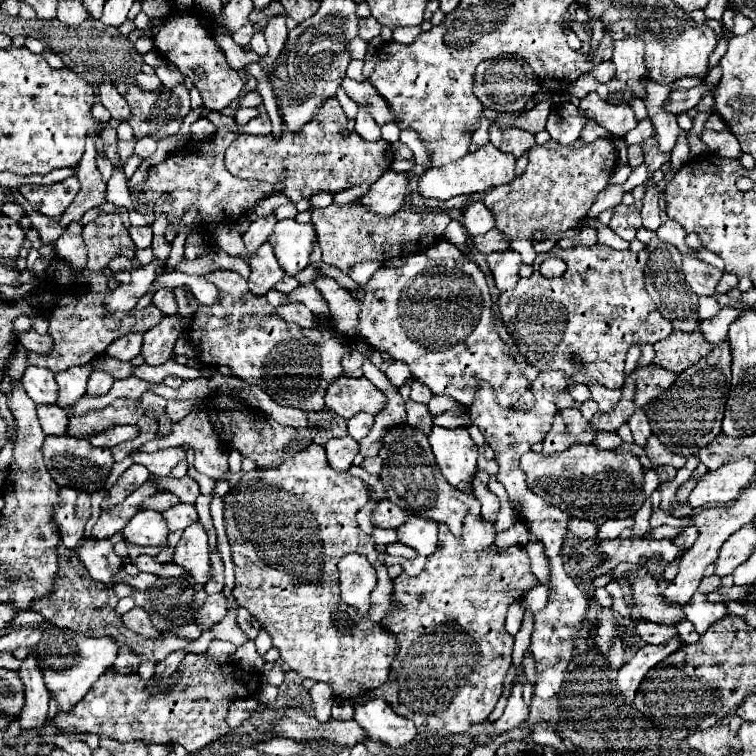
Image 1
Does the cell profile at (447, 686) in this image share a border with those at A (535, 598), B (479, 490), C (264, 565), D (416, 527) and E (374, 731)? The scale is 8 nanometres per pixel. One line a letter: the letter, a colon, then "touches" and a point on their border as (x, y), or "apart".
A: touches (529, 590)
B: touches (485, 520)
C: touches (391, 662)
D: touches (436, 543)
E: touches (394, 711)

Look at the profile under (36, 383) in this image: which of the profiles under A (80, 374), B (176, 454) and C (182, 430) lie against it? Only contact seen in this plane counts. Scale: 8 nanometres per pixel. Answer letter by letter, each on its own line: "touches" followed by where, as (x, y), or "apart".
A: touches (57, 388)
B: apart
C: apart

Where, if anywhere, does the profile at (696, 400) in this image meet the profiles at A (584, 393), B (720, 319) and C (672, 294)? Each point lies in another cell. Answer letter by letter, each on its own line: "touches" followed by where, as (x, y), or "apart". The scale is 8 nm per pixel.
A: apart
B: touches (719, 342)
C: apart

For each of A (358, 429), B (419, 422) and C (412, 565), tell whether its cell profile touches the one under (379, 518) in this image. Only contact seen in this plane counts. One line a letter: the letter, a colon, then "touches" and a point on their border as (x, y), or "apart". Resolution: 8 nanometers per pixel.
A: apart
B: apart
C: apart

